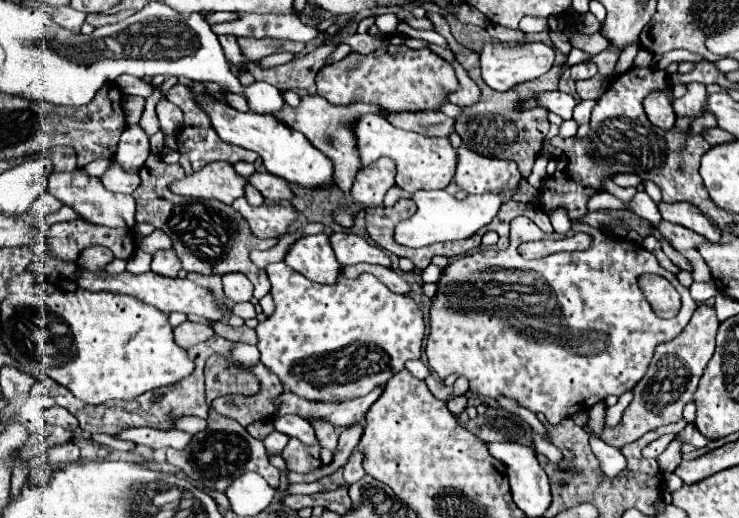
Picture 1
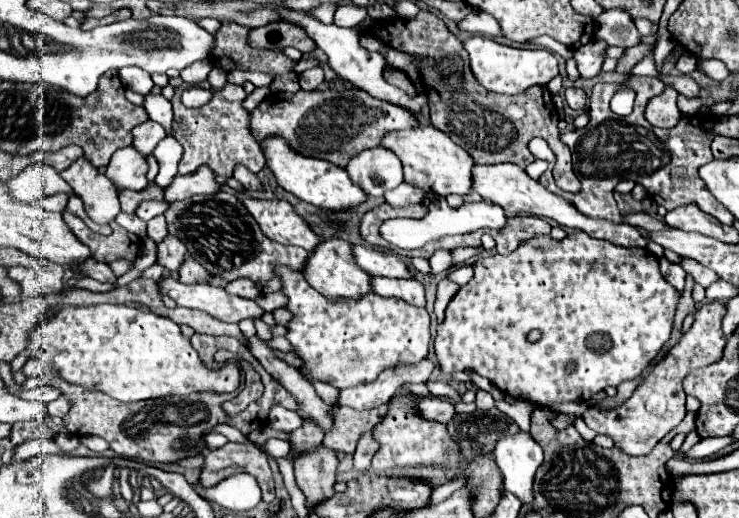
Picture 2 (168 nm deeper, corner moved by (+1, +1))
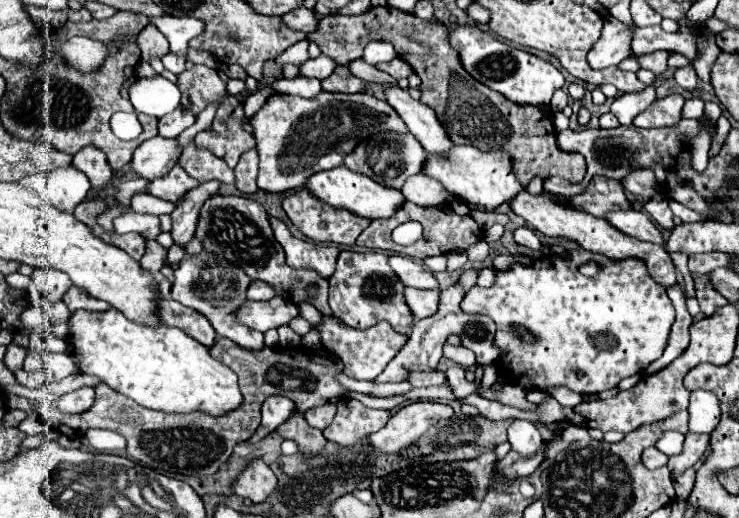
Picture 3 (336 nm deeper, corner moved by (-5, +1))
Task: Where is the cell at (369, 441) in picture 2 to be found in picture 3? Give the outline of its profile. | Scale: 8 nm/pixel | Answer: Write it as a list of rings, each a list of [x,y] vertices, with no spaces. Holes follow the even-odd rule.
[[[412,402],[400,408],[384,428],[372,432],[368,440],[384,454],[396,454],[400,448],[412,444],[420,434],[442,418],[454,414],[452,406],[438,402]]]

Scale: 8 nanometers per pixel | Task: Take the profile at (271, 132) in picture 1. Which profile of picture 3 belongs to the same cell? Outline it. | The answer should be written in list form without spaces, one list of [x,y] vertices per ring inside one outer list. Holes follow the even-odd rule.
[[[338,166],[338,168],[332,168],[332,170],[324,170],[324,172],[318,172],[314,174],[306,188],[318,196],[322,202],[328,202],[336,208],[346,208],[354,214],[360,214],[364,218],[390,218],[404,202],[406,198],[402,196],[400,190],[396,188],[388,188],[388,186],[380,186],[378,182],[374,182],[372,178],[364,176],[364,174],[356,174],[356,172],[350,172],[348,168],[344,166]]]

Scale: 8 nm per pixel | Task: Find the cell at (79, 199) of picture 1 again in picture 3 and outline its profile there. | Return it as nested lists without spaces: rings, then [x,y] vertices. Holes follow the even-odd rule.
[[[86,146],[80,152],[76,152],[72,166],[78,168],[80,172],[84,172],[94,188],[104,186],[112,180],[112,168],[108,166],[106,154],[102,150],[98,150],[96,146]]]

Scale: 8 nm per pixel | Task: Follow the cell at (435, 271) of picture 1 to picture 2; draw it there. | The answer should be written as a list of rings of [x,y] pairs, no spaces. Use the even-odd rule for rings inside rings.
[[[456,266],[454,270],[450,270],[448,272],[448,280],[452,280],[452,282],[456,282],[456,284],[466,284],[468,280],[472,278],[472,266]]]

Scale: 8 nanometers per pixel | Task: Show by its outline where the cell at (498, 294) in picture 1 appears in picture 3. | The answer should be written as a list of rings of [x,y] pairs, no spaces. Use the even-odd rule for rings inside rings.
[[[576,248],[570,256],[572,260],[548,254],[538,258],[534,266],[518,264],[508,272],[496,272],[492,288],[470,288],[462,302],[462,310],[468,314],[488,314],[496,322],[496,346],[502,350],[498,366],[508,382],[516,382],[526,390],[568,386],[578,394],[590,396],[618,386],[622,378],[642,372],[650,362],[662,356],[674,322],[674,308],[666,290],[650,278],[644,262],[636,262],[636,258],[610,262],[606,256],[592,254],[584,248]],[[586,262],[596,262],[600,272],[596,276],[580,274],[578,266]],[[516,326],[526,328],[536,342],[524,342],[516,334]],[[580,370],[584,372],[582,378],[578,378]]]

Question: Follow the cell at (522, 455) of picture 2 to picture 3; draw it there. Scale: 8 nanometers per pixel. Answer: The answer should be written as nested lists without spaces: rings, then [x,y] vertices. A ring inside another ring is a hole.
[[[514,420],[508,426],[508,442],[512,444],[514,452],[520,452],[522,456],[532,456],[542,446],[542,436],[532,422]]]

